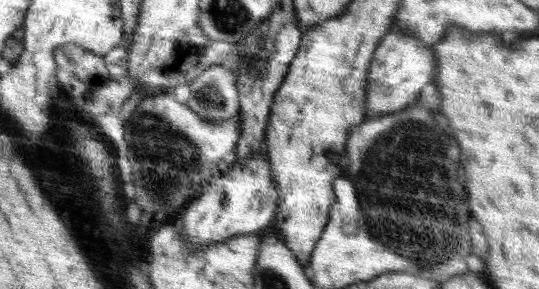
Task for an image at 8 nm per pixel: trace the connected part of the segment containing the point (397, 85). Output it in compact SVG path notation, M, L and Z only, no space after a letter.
M388 31L373 52L367 72L365 118L400 112L417 100L420 92L434 80L437 60L432 47L400 31Z

